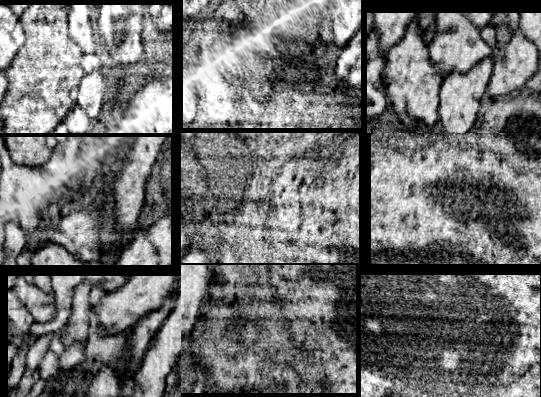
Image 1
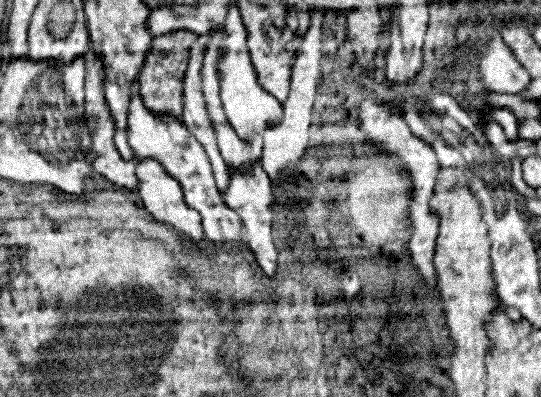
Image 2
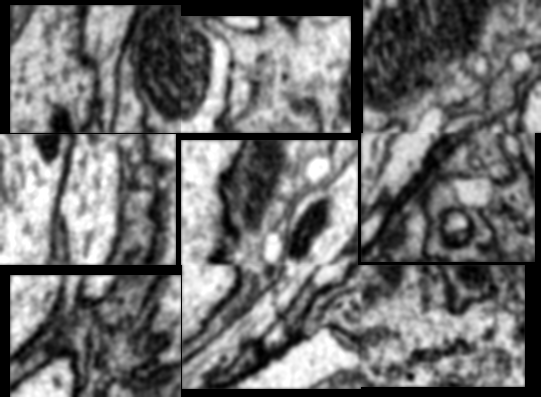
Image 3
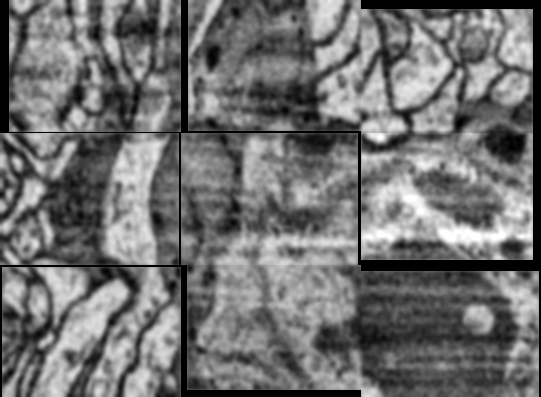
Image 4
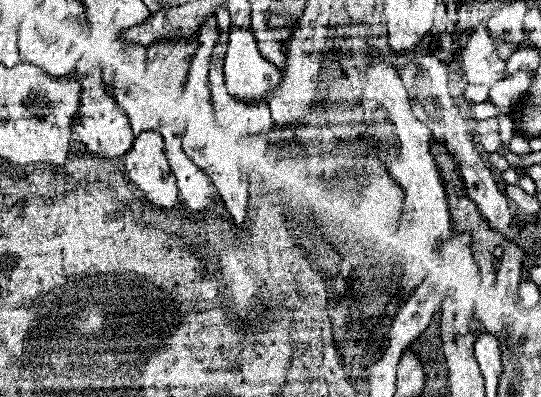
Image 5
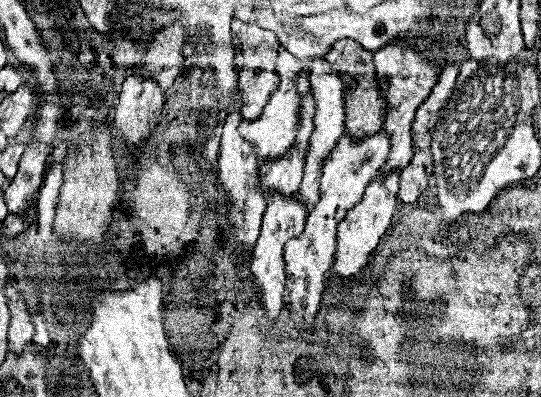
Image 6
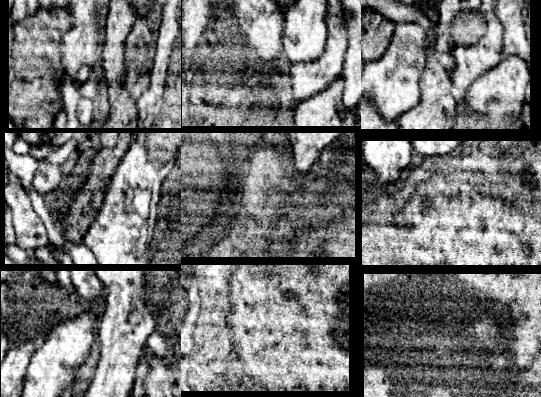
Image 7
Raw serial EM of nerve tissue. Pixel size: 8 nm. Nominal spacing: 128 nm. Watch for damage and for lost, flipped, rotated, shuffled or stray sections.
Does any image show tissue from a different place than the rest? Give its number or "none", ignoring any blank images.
3

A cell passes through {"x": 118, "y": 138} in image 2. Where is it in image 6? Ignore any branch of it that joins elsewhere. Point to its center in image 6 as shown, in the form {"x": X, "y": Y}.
{"x": 407, "y": 80}

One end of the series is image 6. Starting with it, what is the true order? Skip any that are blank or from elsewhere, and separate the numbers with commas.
6, 2, 5, 7, 4, 1

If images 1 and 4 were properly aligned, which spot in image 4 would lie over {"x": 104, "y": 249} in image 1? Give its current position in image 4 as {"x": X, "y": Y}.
{"x": 111, "y": 249}

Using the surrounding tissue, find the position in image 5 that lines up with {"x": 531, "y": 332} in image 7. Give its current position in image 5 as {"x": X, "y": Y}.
{"x": 4, "y": 319}

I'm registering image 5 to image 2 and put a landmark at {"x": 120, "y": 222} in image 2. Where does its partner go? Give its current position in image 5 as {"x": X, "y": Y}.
{"x": 109, "y": 220}

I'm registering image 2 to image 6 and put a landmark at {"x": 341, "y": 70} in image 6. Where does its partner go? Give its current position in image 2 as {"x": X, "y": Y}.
{"x": 195, "y": 64}

